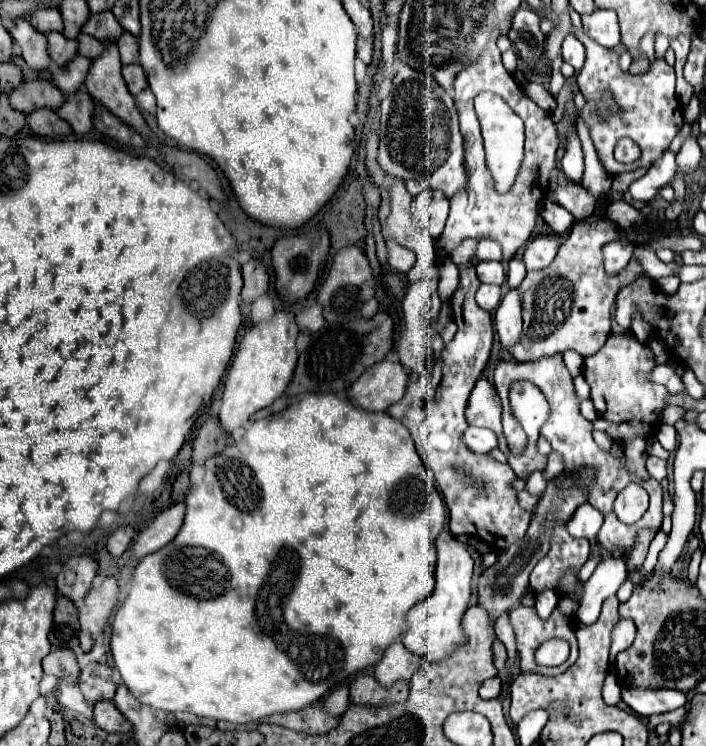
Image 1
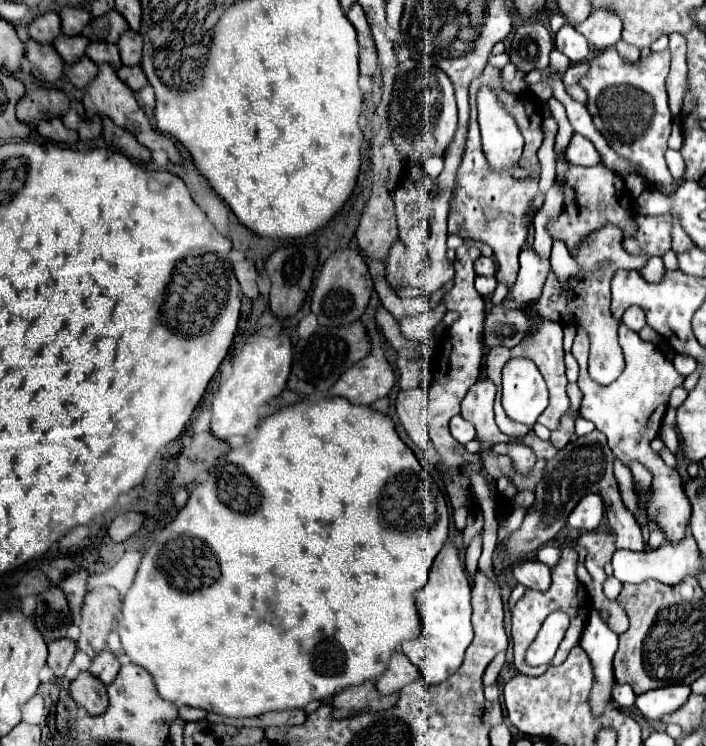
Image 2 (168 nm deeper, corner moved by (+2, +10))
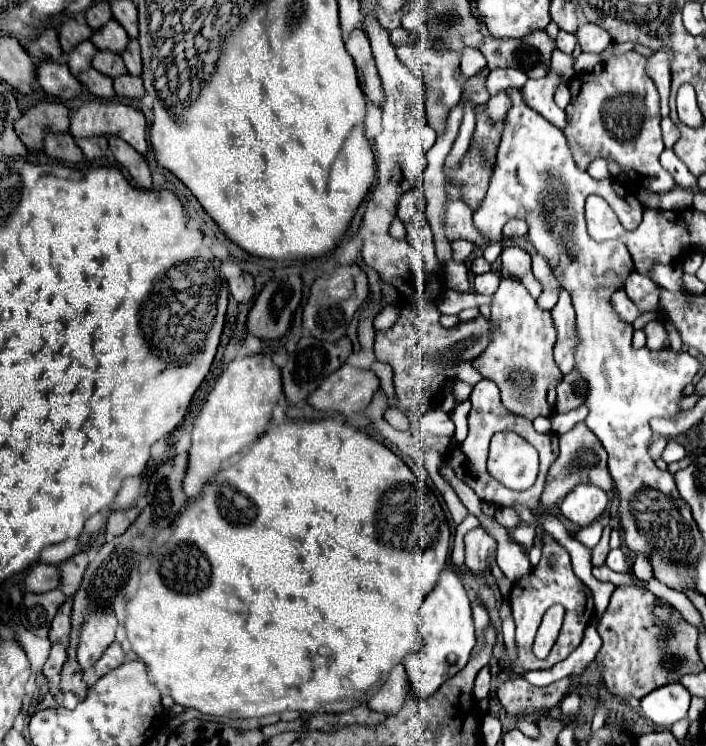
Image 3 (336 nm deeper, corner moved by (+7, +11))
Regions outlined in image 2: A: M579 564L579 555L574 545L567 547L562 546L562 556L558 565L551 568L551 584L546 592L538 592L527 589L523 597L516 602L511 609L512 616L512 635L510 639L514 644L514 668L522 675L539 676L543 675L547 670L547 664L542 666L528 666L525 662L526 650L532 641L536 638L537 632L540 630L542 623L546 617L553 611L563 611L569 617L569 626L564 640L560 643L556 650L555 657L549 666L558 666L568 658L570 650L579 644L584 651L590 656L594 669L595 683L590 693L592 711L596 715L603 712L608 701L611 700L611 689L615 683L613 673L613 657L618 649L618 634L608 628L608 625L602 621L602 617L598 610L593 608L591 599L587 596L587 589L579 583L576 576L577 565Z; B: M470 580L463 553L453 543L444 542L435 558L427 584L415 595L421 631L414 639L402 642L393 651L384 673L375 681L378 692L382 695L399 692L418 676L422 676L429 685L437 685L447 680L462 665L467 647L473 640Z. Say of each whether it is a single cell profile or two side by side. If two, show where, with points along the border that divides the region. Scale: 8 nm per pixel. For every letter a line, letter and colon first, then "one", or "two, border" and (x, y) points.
A: two, border (593, 608), (587, 615), (579, 643)
B: two, border (400, 648), (417, 667), (419, 675)

